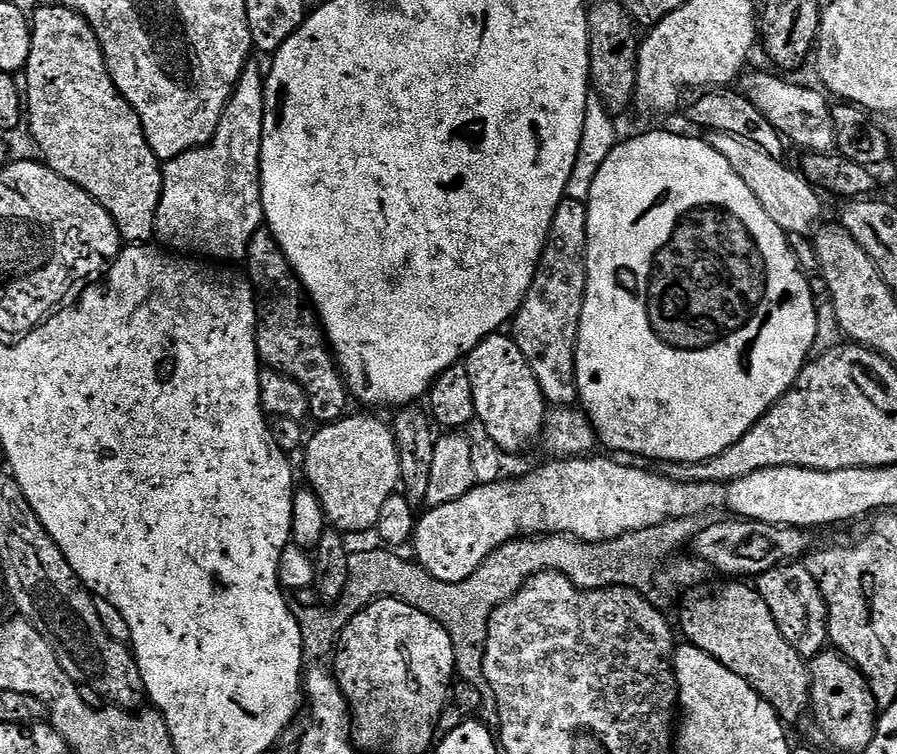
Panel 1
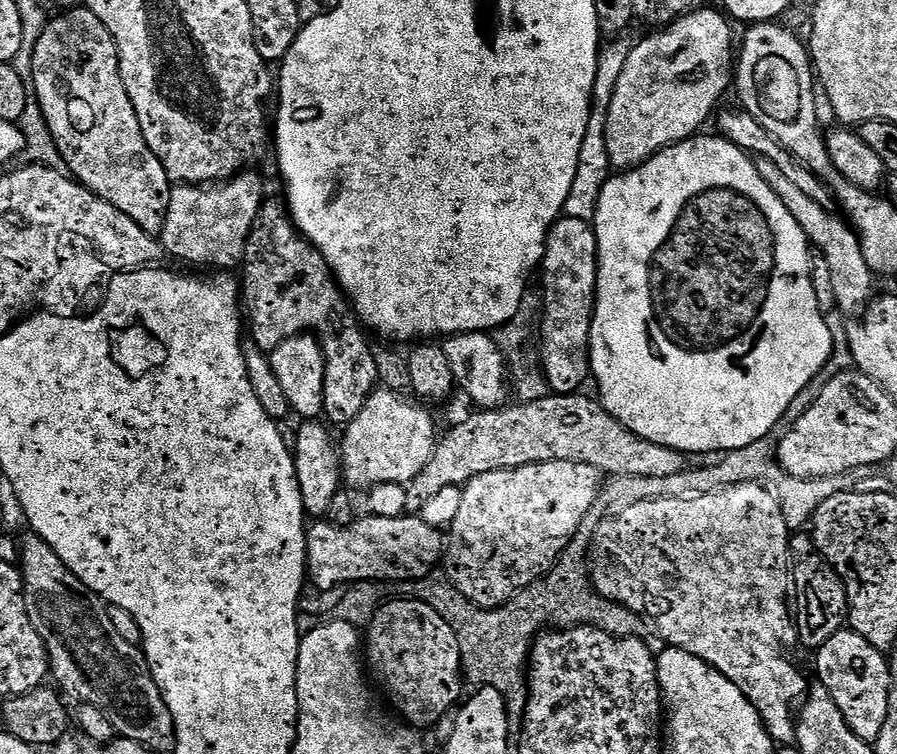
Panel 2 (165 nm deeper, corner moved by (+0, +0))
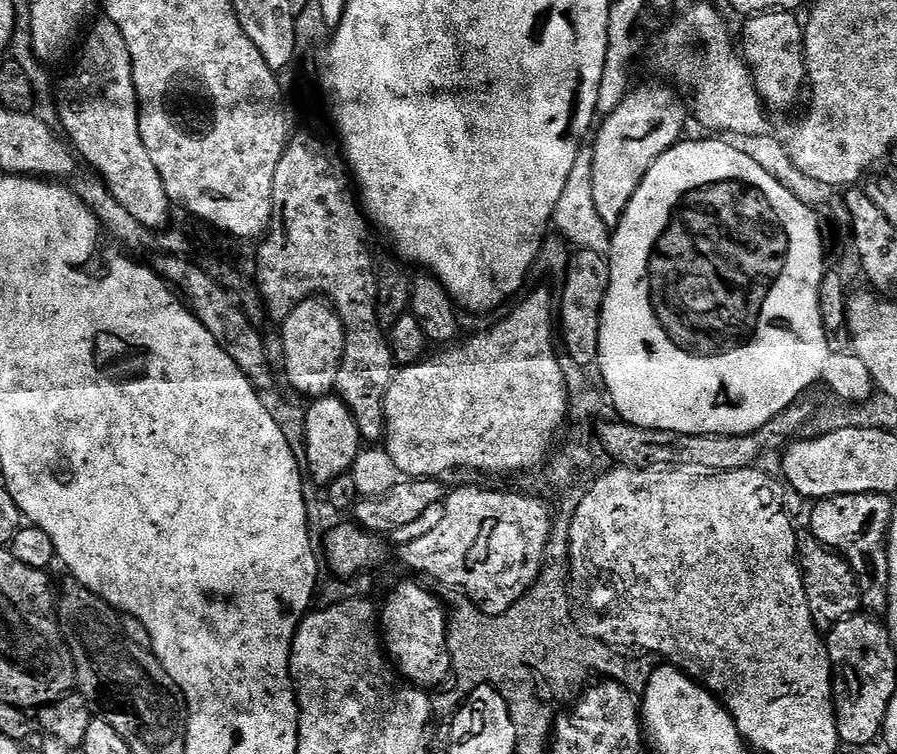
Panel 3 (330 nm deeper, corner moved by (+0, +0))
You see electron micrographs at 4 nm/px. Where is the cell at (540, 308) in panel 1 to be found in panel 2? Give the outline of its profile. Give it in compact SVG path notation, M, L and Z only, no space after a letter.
M565 215L553 224L548 231L548 240L544 243L544 297L543 312L538 319L540 336L538 345L540 348L540 366L544 370L545 380L551 391L557 396L579 393L584 383L589 383L590 369L592 366L592 315L596 313L596 279L598 278L598 242L596 241L596 229L587 220Z

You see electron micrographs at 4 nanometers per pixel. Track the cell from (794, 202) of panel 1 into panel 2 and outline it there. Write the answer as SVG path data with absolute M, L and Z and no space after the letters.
M757 159L755 165L758 174L762 174L762 178L770 186L770 190L774 190L774 194L778 194L778 198L782 198L786 210L790 210L790 214L794 214L794 222L798 222L798 226L802 226L809 245L817 253L820 251L819 255L826 262L826 266L830 266L830 286L834 286L837 309L848 318L855 317L852 316L855 312L856 315L863 313L874 296L874 291L872 292L874 273L860 252L860 240L856 237L856 233L843 219L840 221L831 216L833 213L829 209L818 206L816 202L806 198L806 194L802 194L802 190L797 190L781 174L778 166L774 166L774 162Z

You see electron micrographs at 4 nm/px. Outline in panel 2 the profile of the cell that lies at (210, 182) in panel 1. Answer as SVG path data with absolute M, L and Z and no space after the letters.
M245 170L230 180L207 186L181 184L173 187L164 231L158 237L163 251L188 264L216 268L212 270L239 269L244 262L252 227L266 199L264 184L259 174L252 171L256 170Z

